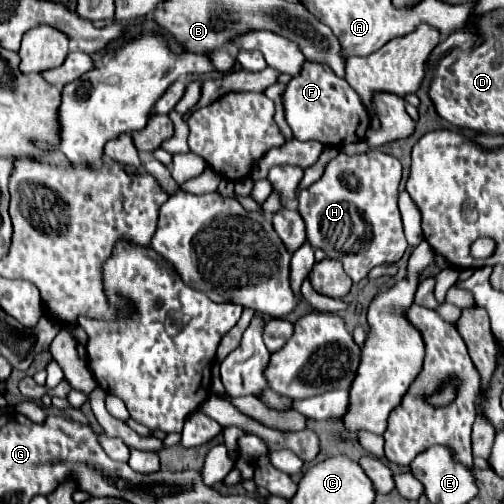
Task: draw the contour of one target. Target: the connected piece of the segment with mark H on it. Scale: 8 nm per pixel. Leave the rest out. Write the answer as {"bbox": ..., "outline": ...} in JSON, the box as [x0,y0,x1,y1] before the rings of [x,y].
{"bbox":[297,149,407,283],"outline":[[[379,149],[357,155],[339,153],[329,161],[323,177],[297,195],[299,215],[307,227],[307,241],[313,249],[325,251],[329,259],[341,261],[353,283],[365,279],[371,267],[399,261],[407,249],[397,207],[399,181],[401,163],[393,155]]]}

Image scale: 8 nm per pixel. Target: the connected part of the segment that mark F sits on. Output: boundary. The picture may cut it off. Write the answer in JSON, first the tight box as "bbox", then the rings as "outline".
{"bbox":[281,61,371,147],"outline":[[[305,61],[301,73],[287,83],[285,95],[281,97],[285,99],[285,121],[299,141],[319,141],[325,147],[343,147],[345,143],[361,141],[361,125],[365,139],[365,133],[371,125],[371,117],[365,107],[361,111],[357,93],[345,79],[337,77],[323,63],[313,65],[313,61]]]}

